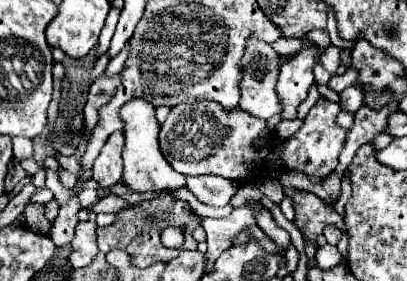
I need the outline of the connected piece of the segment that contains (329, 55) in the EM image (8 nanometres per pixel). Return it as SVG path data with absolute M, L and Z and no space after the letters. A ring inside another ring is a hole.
M330 44L330 46L320 54L320 62L322 62L322 66L324 66L330 74L336 74L336 70L338 70L338 66L340 66L340 52L342 52L342 48Z

